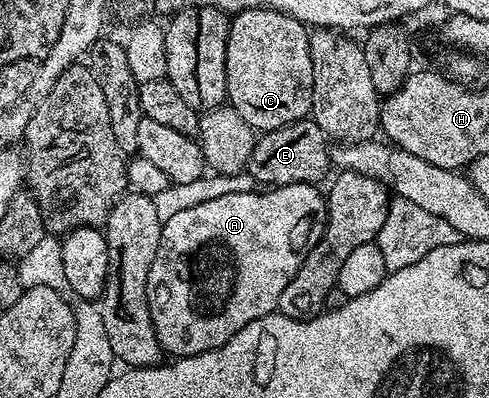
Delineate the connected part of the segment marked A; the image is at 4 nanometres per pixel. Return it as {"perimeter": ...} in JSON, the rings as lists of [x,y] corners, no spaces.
{"perimeter":[[[289,183],[268,188],[263,193],[223,193],[220,197],[211,197],[208,201],[199,201],[196,205],[187,205],[179,209],[171,218],[163,221],[161,243],[157,247],[157,255],[153,255],[153,263],[147,269],[145,288],[147,291],[147,306],[151,312],[151,322],[157,331],[157,339],[164,350],[172,358],[192,357],[205,351],[220,349],[241,327],[253,323],[253,319],[261,319],[265,315],[276,312],[279,308],[281,291],[289,287],[289,279],[297,275],[308,249],[319,240],[327,224],[327,199],[324,190],[318,184]]]}

